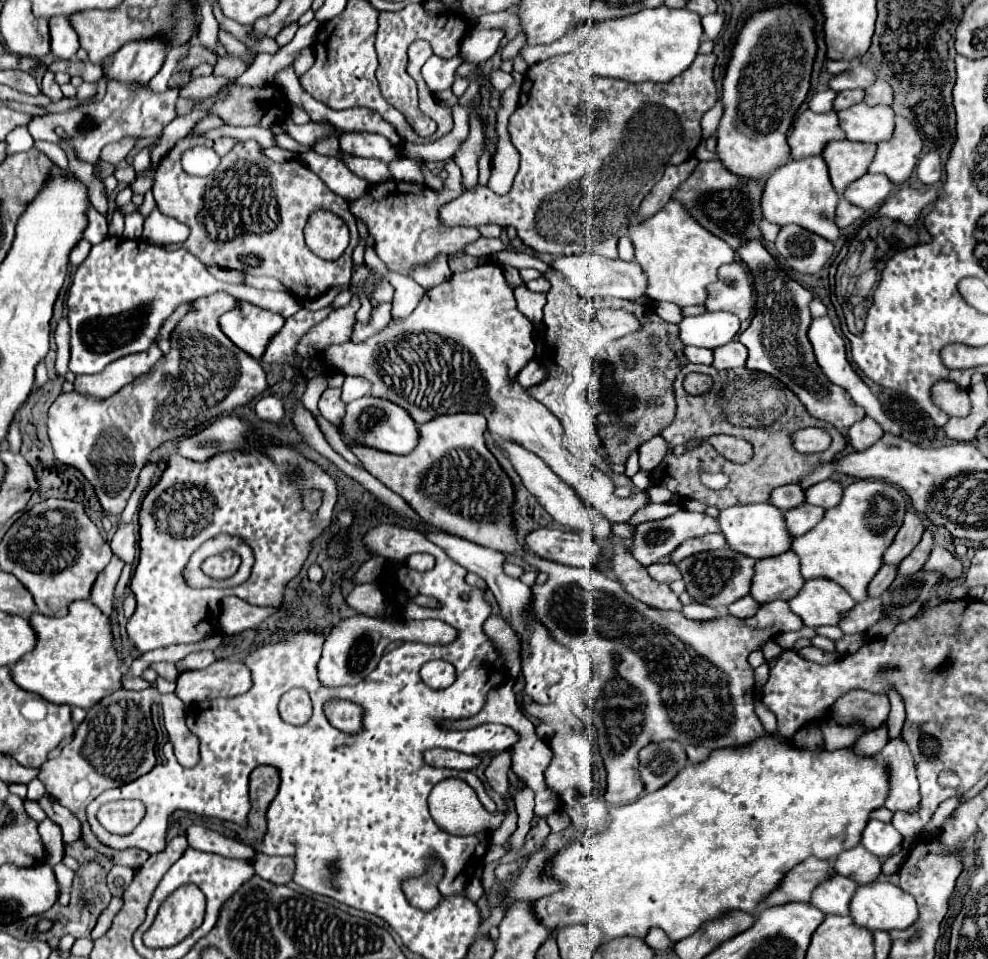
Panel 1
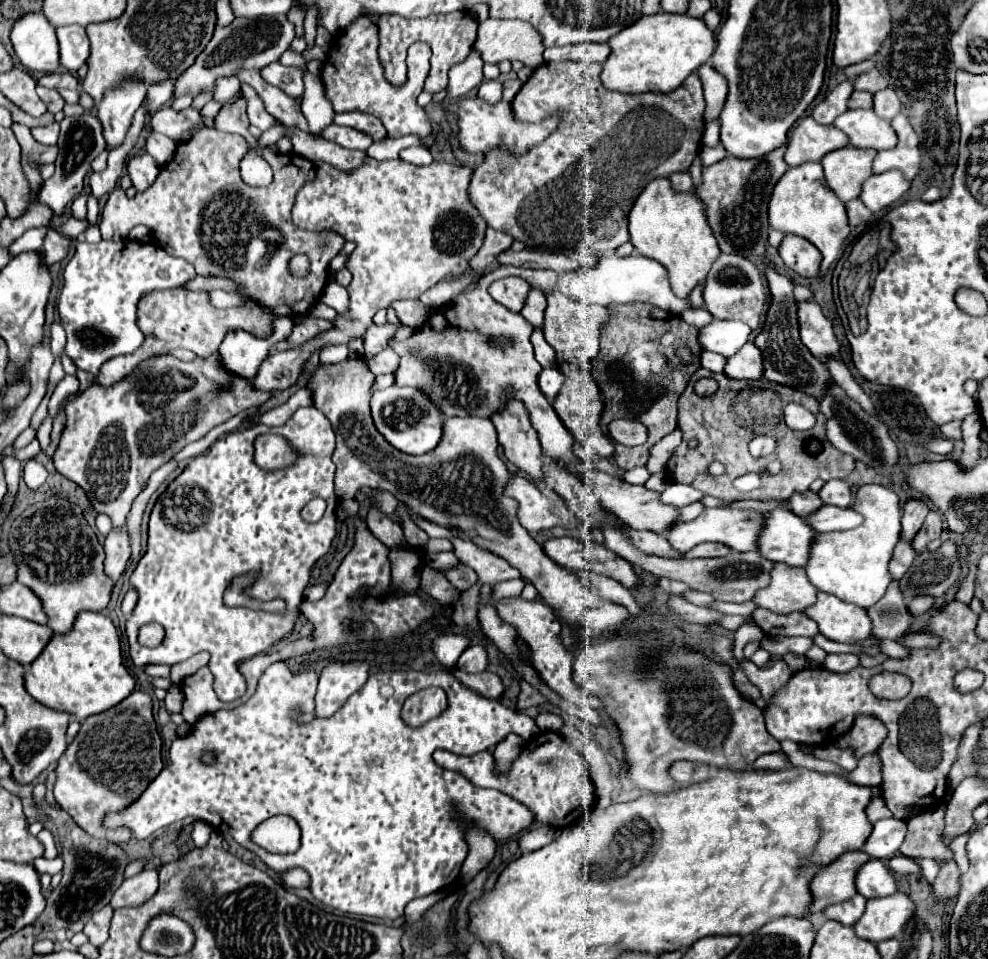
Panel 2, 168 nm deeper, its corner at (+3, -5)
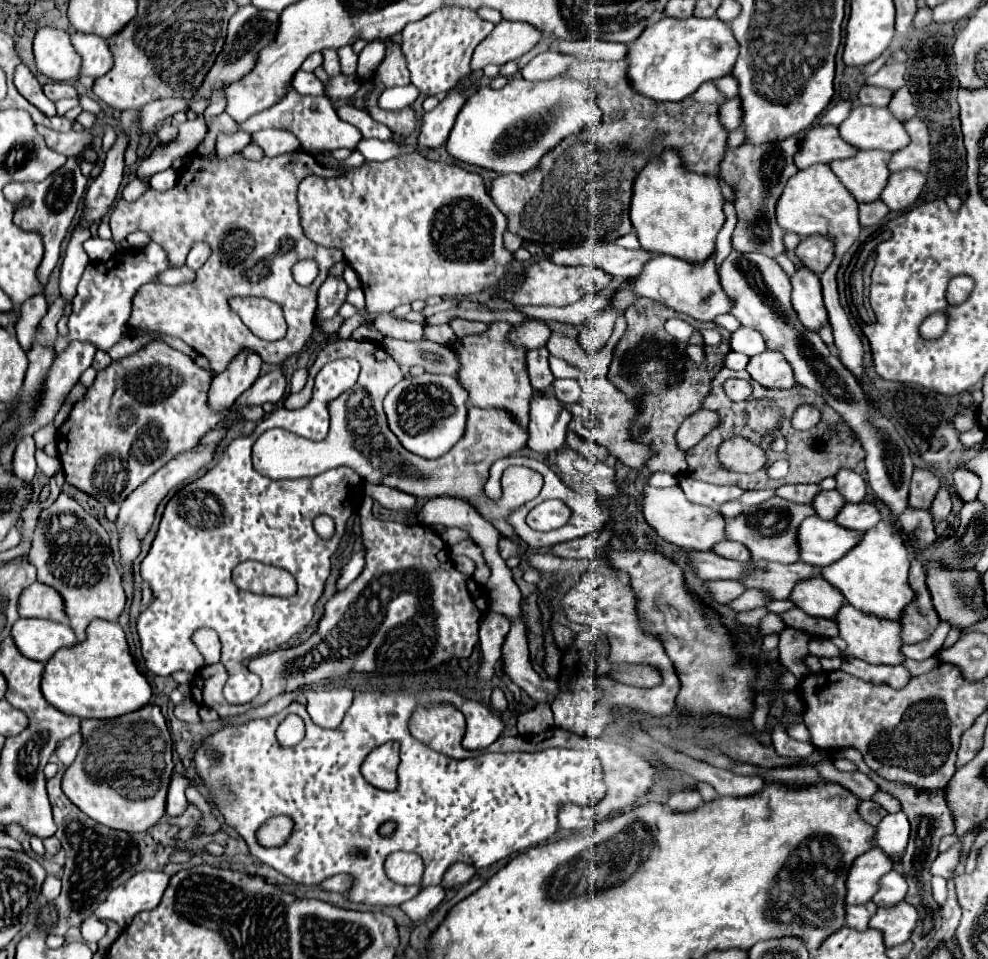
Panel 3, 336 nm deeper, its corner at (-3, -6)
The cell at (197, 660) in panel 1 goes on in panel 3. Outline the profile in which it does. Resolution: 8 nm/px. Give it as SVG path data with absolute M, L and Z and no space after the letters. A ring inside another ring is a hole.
M201 627L191 635L191 641L195 643L195 647L201 651L201 655L205 657L205 663L217 663L219 661L219 651L221 651L221 643L219 637L213 629L209 627Z

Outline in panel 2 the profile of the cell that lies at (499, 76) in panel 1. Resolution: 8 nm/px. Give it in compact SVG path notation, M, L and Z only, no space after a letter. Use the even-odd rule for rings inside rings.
M515 78L515 80L505 80L503 82L503 100L507 100L507 102L511 102L513 98L515 98L515 94L517 94L517 90L521 88L521 82Z

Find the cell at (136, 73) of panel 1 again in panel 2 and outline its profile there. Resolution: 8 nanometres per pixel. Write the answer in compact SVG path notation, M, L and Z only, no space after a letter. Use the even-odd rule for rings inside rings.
M125 78L121 86L113 86L105 92L97 116L103 124L103 134L109 144L107 150L117 148L131 126L135 110L141 106L147 94L147 84L141 78Z

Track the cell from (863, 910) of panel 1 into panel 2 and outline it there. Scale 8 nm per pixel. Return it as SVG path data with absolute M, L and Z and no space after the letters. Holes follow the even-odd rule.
M895 892L883 898L867 900L865 914L857 920L853 930L859 938L881 942L899 936L913 916L913 900L903 892Z

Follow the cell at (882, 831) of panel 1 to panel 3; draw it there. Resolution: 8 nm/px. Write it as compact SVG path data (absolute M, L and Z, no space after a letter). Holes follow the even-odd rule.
M903 811L885 815L881 823L877 825L877 845L887 853L887 855L899 855L905 851L907 841L909 841L909 821Z

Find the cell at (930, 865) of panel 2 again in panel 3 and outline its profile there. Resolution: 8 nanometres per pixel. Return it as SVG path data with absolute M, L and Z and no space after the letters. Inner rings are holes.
M934 876L931 879L931 888L934 899L943 905L947 899L947 881L942 877Z

